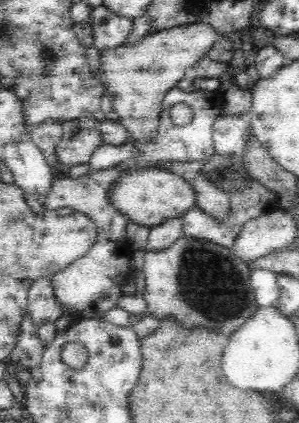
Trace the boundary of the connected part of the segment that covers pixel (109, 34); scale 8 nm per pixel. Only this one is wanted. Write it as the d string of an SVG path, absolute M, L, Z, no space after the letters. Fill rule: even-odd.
M104 5L91 10L89 23L93 37L91 46L98 50L111 49L124 43L134 28L132 19L118 16Z

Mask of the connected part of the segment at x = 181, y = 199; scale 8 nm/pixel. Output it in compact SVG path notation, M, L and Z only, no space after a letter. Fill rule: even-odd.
M139 169L123 173L112 186L110 201L112 207L131 222L152 227L175 217L184 217L186 212L197 206L197 195L182 176L160 169Z

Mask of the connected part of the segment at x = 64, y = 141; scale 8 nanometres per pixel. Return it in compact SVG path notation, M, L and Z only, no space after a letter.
M94 117L64 122L63 135L56 149L59 162L69 167L88 164L97 148L104 143L98 125L99 120Z

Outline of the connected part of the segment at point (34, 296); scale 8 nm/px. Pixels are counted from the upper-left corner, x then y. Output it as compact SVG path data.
M40 277L30 285L27 298L27 313L35 328L46 322L55 323L64 312L56 302L51 277Z

